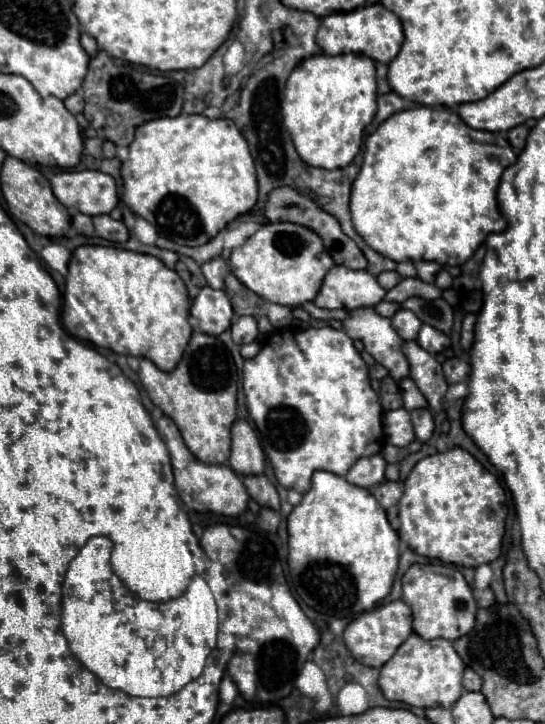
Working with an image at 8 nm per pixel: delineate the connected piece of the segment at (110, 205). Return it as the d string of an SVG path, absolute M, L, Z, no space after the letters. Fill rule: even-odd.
M100 170L58 172L50 180L54 196L70 210L98 216L110 214L118 204L118 190L112 176Z

